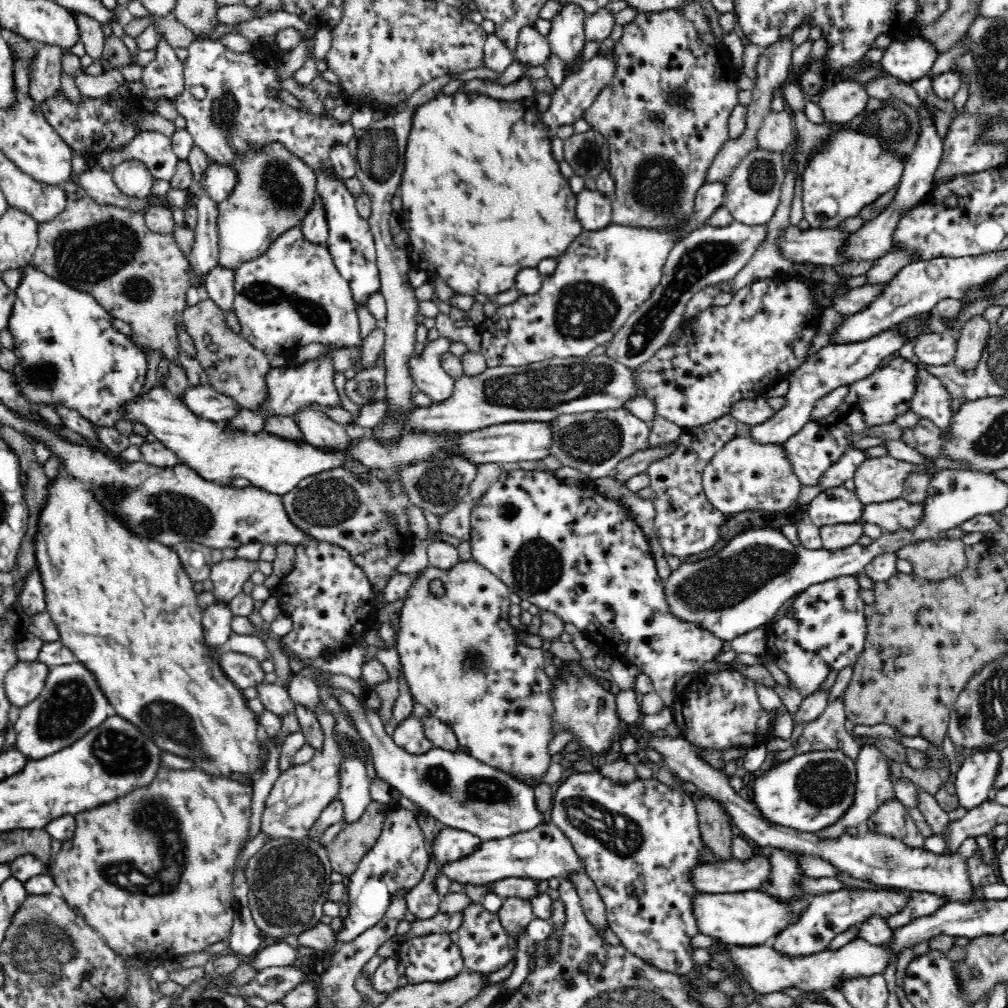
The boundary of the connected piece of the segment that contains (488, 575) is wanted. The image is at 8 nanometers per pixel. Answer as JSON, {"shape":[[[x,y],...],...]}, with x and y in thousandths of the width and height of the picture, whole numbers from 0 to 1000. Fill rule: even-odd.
{"shape":[[[456,557],[450,563],[438,565],[429,561],[425,561],[418,565],[417,571],[410,572],[410,581],[406,584],[403,593],[401,593],[400,602],[397,605],[396,623],[394,628],[394,647],[398,659],[398,667],[401,669],[406,684],[412,692],[412,696],[420,698],[426,704],[426,708],[436,712],[441,718],[444,718],[447,724],[452,728],[454,740],[456,743],[464,741],[465,749],[482,757],[488,762],[494,763],[516,773],[516,775],[528,780],[534,780],[539,777],[540,768],[546,760],[546,747],[544,747],[544,736],[552,730],[550,725],[550,715],[548,712],[549,696],[547,687],[549,686],[549,675],[540,668],[540,650],[538,643],[526,643],[522,641],[513,632],[514,623],[508,622],[504,618],[506,612],[506,585],[485,565],[482,565],[472,557]],[[437,574],[440,578],[440,591],[430,591],[427,587],[427,577]]]}

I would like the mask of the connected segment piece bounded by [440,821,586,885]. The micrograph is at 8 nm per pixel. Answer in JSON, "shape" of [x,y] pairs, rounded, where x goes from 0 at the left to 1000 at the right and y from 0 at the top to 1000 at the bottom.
{"shape":[[[542,814],[524,825],[477,835],[467,848],[450,855],[442,855],[437,865],[455,876],[482,878],[502,870],[529,871],[536,874],[554,869],[563,871],[569,865],[581,867],[581,860],[575,850],[571,849],[565,832],[550,816]]]}

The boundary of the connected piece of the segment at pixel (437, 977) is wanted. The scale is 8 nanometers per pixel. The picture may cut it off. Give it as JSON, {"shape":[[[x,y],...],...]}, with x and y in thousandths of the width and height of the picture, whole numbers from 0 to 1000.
{"shape":[[[425,927],[401,934],[392,945],[392,949],[401,956],[404,976],[438,974],[462,962],[456,940],[448,935],[445,927]]]}

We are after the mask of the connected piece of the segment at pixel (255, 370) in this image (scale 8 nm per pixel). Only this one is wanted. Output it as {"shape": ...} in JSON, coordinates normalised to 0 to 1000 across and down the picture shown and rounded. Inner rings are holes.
{"shape":[[[210,297],[196,299],[192,304],[185,304],[181,321],[192,338],[193,355],[204,368],[207,382],[230,394],[241,405],[256,409],[266,391],[264,371],[269,366],[268,355],[246,340],[240,331],[230,328],[223,311]]]}

